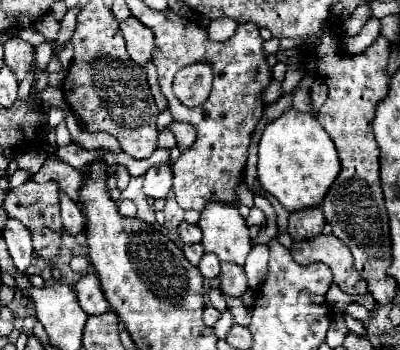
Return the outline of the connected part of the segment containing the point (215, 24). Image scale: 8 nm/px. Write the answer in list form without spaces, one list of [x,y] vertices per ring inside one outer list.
[[[218,18],[218,20],[212,20],[208,26],[206,26],[206,32],[208,32],[208,38],[214,40],[214,42],[224,42],[228,40],[234,30],[236,30],[236,22],[228,20],[228,18]]]

